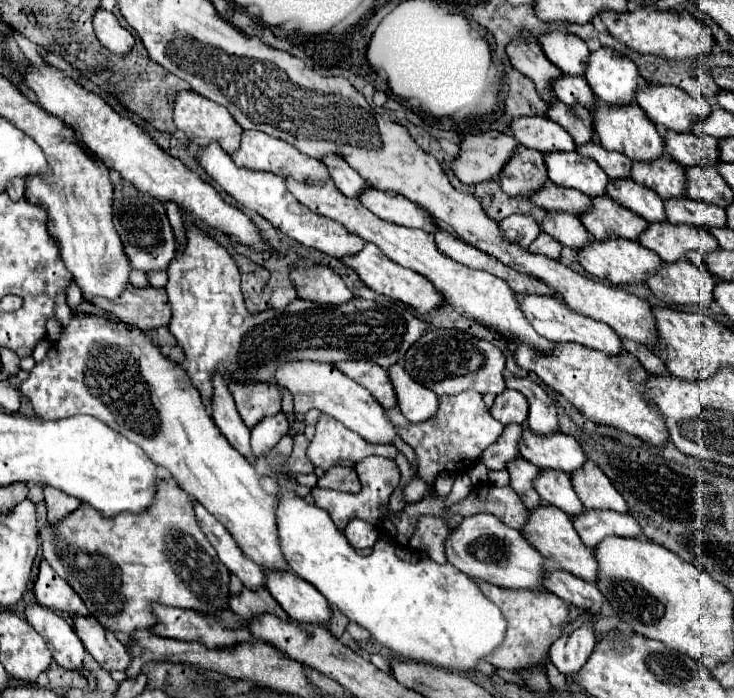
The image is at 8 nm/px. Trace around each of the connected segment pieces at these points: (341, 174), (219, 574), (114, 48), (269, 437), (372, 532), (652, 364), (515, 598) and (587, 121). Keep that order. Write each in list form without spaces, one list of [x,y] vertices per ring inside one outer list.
[[[329,155],[329,157],[323,157],[321,161],[327,165],[335,187],[343,195],[347,195],[347,197],[359,197],[359,193],[363,193],[369,187],[363,181],[363,177],[355,169],[351,169],[341,155]]]
[[[163,479],[157,483],[157,497],[145,513],[101,517],[97,509],[83,503],[79,509],[69,513],[65,521],[41,527],[39,537],[45,561],[75,589],[89,613],[113,633],[131,635],[137,629],[151,629],[155,625],[155,617],[149,603],[189,607],[207,615],[215,615],[219,609],[229,609],[229,569],[221,565],[215,549],[199,529],[191,497],[177,485],[175,479]]]
[[[97,9],[93,15],[93,27],[95,27],[95,35],[101,41],[101,45],[107,47],[111,53],[125,55],[135,45],[133,35],[119,25],[117,17],[111,11]]]
[[[277,413],[277,417],[265,417],[261,425],[251,429],[251,447],[253,453],[259,457],[265,449],[271,449],[279,443],[281,437],[289,433],[289,419],[285,413]]]
[[[355,519],[355,521],[349,521],[349,525],[345,527],[345,537],[347,541],[355,547],[355,549],[365,549],[365,547],[373,547],[379,533],[373,525],[369,525],[367,521],[361,521],[361,519]]]
[[[623,339],[623,345],[627,351],[631,351],[641,361],[647,373],[667,373],[663,361],[653,351],[649,351],[645,345],[637,345],[635,341],[629,341],[629,339]]]
[[[475,581],[475,585],[485,593],[485,597],[489,597],[489,601],[493,601],[501,609],[507,621],[505,641],[485,661],[489,661],[497,669],[509,671],[535,665],[543,667],[551,643],[561,635],[561,629],[569,621],[569,605],[553,593],[529,593],[529,589],[501,589],[497,585],[489,585],[483,581]]]
[[[549,105],[547,107],[547,117],[559,123],[575,141],[575,145],[585,145],[593,141],[593,121],[591,113],[587,109],[569,109],[567,105]]]

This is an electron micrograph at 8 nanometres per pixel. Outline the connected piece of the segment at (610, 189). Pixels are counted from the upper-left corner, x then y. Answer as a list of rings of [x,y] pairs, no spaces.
[[[631,177],[629,181],[609,179],[605,193],[619,201],[623,207],[641,215],[645,221],[667,221],[661,197],[657,197],[657,193],[653,193],[651,189],[645,189],[645,185],[637,185],[637,181],[633,181]]]

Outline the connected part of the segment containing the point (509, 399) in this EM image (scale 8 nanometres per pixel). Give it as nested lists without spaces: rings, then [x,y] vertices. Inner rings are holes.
[[[505,389],[503,393],[497,395],[489,411],[503,425],[509,425],[509,423],[523,425],[527,421],[527,399],[519,391]]]

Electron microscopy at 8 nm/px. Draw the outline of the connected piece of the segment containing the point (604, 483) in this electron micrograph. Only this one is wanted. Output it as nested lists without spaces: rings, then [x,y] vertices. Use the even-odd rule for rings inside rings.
[[[587,459],[585,469],[581,473],[573,473],[571,483],[585,509],[613,509],[627,513],[625,499],[593,461]]]

